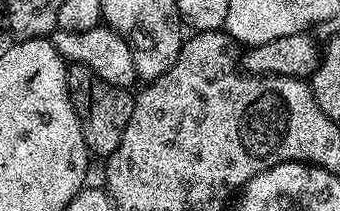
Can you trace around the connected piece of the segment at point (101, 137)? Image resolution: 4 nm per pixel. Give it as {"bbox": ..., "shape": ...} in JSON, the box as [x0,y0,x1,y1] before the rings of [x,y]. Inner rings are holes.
{"bbox":[68,64,135,159],"shape":[[[73,64],[68,65],[68,94],[78,115],[82,139],[89,154],[93,158],[107,159],[118,147],[118,143],[122,143],[122,131],[126,131],[126,123],[130,123],[135,96],[127,89],[114,87],[114,83],[106,83],[106,79],[94,75],[90,67]]]}

